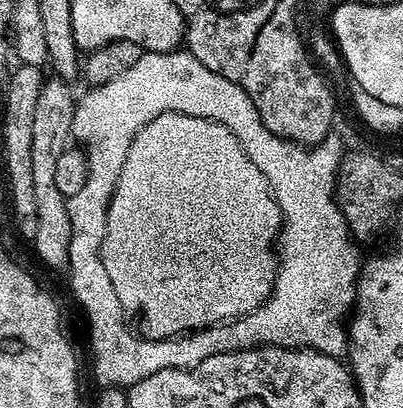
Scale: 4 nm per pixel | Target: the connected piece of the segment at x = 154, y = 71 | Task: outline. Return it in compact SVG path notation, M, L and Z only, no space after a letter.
M177 50L175 52L141 51L138 62L130 66L130 70L118 74L118 78L110 78L110 82L98 84L87 89L84 97L76 100L74 122L72 123L72 140L82 149L88 160L86 182L78 194L67 197L70 214L70 250L68 251L68 284L72 287L72 296L80 303L84 316L88 319L88 332L100 352L108 352L112 348L112 332L108 327L112 320L104 316L100 320L100 304L112 304L114 297L110 278L106 278L106 266L102 266L100 257L100 237L104 230L104 207L108 202L108 194L112 184L118 183L122 174L122 166L126 162L126 154L132 145L132 139L154 118L167 112L186 114L194 118L206 118L226 126L234 138L238 138L238 146L246 150L246 158L262 170L270 190L280 207L282 227L278 237L278 263L276 265L276 281L268 301L258 306L250 314L240 316L236 320L226 320L223 324L215 324L209 328L198 328L195 332L186 332L182 336L174 336L171 340L153 340L148 348L116 348L112 360L107 364L100 360L96 364L96 380L100 386L131 386L142 378L150 378L150 374L158 374L158 370L171 368L193 368L198 362L206 362L206 358L214 358L214 354L237 352L243 348L258 348L265 344L276 344L279 348L313 348L322 354L340 358L348 351L348 330L345 321L356 303L356 281L360 278L362 256L352 249L354 237L348 228L346 218L336 200L336 177L340 175L338 158L343 157L346 147L342 141L329 138L320 144L307 148L292 140L282 140L279 136L266 130L262 118L258 118L258 110L254 110L254 102L250 102L250 94L242 90L230 78L222 78L222 74L214 74L198 62L191 52Z

